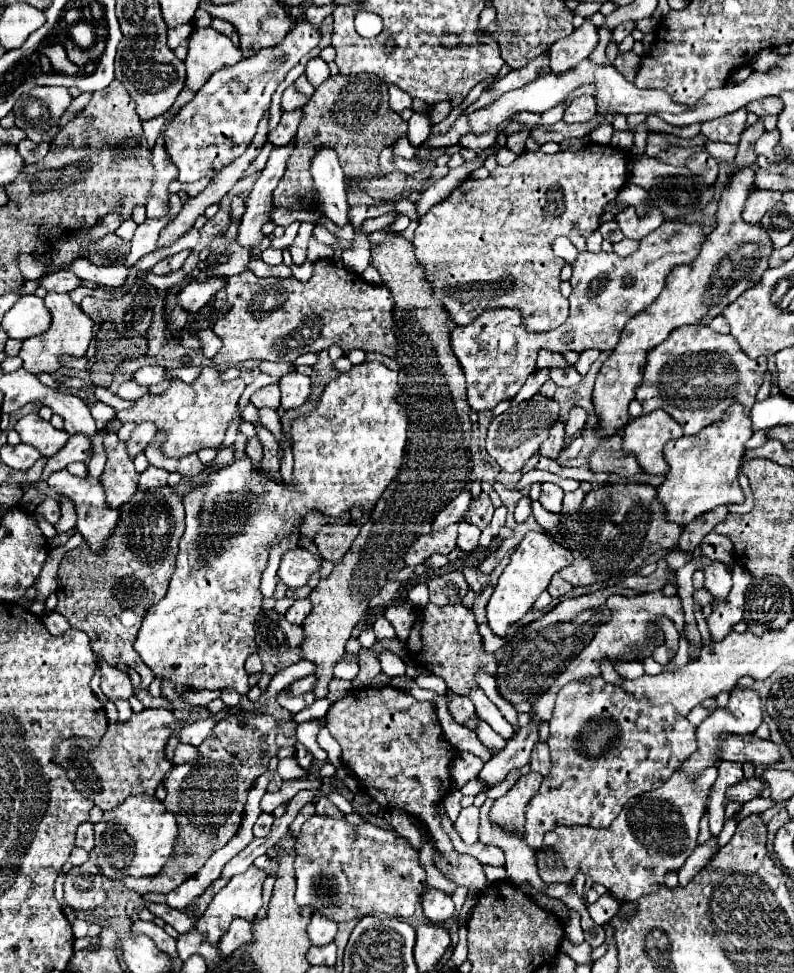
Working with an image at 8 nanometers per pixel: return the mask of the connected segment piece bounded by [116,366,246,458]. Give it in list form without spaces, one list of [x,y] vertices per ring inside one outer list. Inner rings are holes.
[[[204,366],[202,374],[196,378],[196,382],[186,384],[180,380],[172,380],[170,388],[160,394],[146,394],[142,396],[134,406],[120,410],[116,416],[120,422],[146,422],[152,420],[158,430],[166,430],[166,442],[162,446],[167,457],[182,458],[190,452],[198,452],[200,448],[217,447],[228,426],[238,414],[238,400],[244,392],[246,384],[242,378],[234,378],[230,382],[220,382],[218,370],[212,366]]]

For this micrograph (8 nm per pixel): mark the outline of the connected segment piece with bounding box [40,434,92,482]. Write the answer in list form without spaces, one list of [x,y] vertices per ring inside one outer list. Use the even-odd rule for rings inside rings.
[[[74,434],[70,436],[68,444],[56,452],[52,458],[48,458],[48,464],[44,468],[44,474],[40,480],[46,482],[46,474],[50,474],[50,470],[60,470],[60,468],[66,468],[66,464],[70,462],[88,462],[90,460],[90,448],[92,448],[92,438],[86,436],[86,434]]]

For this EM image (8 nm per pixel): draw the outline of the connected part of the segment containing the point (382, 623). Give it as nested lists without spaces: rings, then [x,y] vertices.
[[[380,616],[376,622],[374,622],[374,634],[378,640],[390,640],[390,638],[396,638],[396,632],[394,632],[394,626],[384,618]]]

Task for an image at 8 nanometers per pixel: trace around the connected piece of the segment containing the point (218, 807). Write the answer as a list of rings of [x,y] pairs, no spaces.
[[[270,714],[228,716],[220,720],[212,728],[212,734],[198,746],[200,758],[196,762],[180,764],[170,770],[170,774],[164,778],[164,786],[168,792],[164,804],[168,810],[174,810],[180,826],[180,836],[174,844],[176,850],[172,852],[160,874],[144,878],[122,878],[122,884],[128,890],[134,890],[138,894],[168,894],[184,880],[194,876],[210,858],[210,854],[222,848],[238,832],[248,790],[252,788],[254,780],[262,772],[266,772],[270,758],[278,752],[276,732],[278,720]]]

